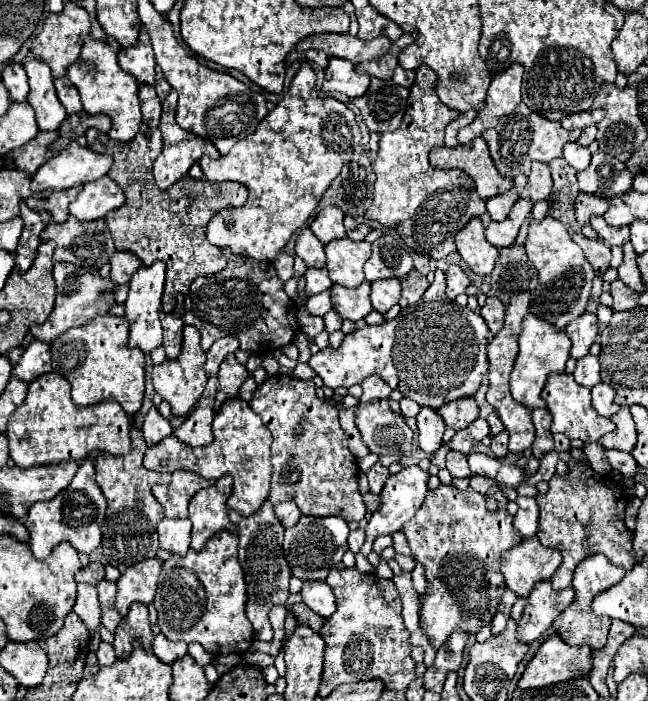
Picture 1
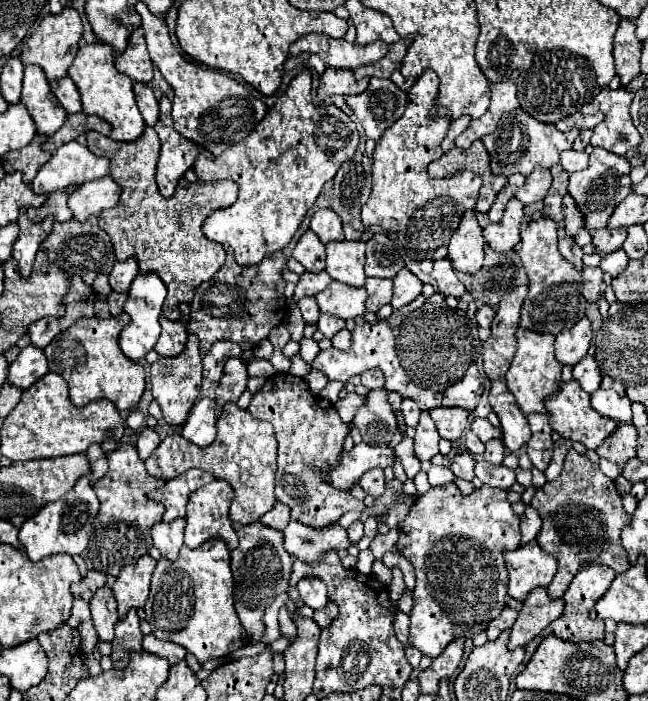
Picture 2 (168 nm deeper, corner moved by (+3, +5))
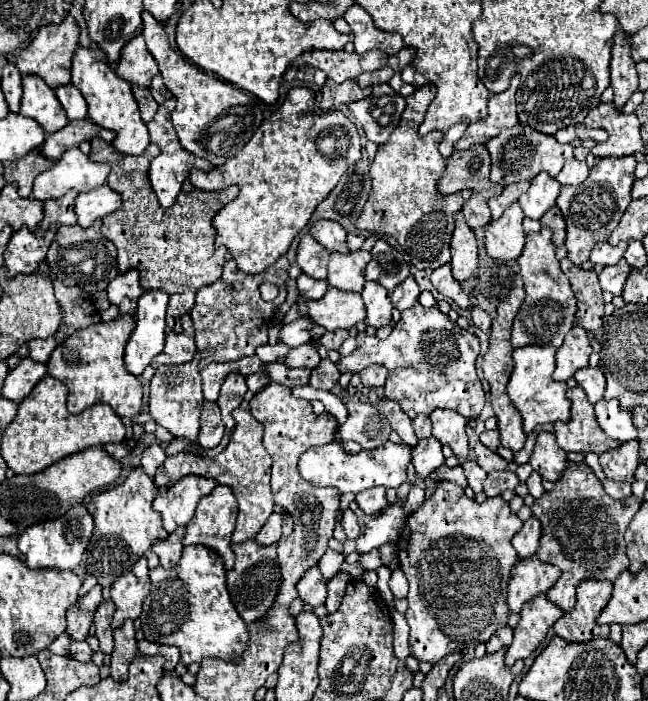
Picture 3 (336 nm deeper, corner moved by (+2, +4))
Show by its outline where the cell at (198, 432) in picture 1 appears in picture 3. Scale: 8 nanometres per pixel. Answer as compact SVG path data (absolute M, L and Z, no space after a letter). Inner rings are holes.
M204 402L202 416L200 416L200 434L198 444L202 448L214 448L220 444L222 436L226 434L226 428L220 420L220 408L216 402Z

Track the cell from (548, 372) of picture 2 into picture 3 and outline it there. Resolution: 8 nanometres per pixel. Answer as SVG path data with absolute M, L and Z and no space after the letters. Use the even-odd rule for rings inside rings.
M522 346L512 352L514 368L512 376L508 380L508 396L512 404L518 408L524 420L524 430L530 434L540 424L552 424L552 422L566 422L570 418L570 400L566 398L566 382L556 382L552 378L552 372L556 368L556 348L550 346Z

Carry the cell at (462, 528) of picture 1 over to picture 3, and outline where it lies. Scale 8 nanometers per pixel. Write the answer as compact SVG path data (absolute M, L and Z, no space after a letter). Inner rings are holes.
M440 482L434 494L406 518L406 528L398 538L400 568L408 578L410 592L406 596L408 610L406 620L410 626L410 652L414 658L436 664L450 652L462 652L488 642L490 636L508 622L506 590L510 580L510 568L518 562L518 554L512 546L512 536L522 528L522 520L508 508L502 496L488 498L478 504L464 494L454 482Z

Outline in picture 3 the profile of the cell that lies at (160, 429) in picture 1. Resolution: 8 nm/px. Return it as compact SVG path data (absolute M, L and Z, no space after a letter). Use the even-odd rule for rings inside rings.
M158 442L150 444L150 446L142 452L142 468L144 468L144 472L146 472L148 476L154 476L156 468L158 468L164 460L166 460L166 452L164 452L164 448L162 448Z

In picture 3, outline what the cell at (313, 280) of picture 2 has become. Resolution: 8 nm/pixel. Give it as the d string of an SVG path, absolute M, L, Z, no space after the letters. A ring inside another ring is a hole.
M300 274L296 282L298 282L298 292L300 292L300 296L306 298L306 300L318 300L318 298L322 298L322 296L326 294L326 290L328 290L328 282L326 282L326 280L314 280L314 278L306 276L306 274Z

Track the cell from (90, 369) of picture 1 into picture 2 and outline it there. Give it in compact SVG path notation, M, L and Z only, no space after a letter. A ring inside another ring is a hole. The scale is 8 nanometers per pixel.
M119 317L109 319L79 319L69 331L63 331L45 347L49 371L63 375L69 383L69 397L75 407L87 405L95 399L109 399L119 411L133 411L145 391L145 371L139 363L133 363L119 349L119 333L125 321Z

